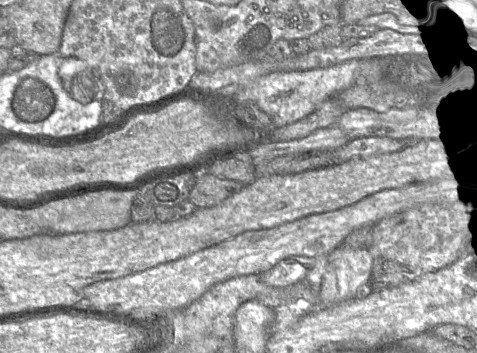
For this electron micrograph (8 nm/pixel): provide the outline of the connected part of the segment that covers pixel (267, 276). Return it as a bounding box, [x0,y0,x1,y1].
[252,256,316,287]

